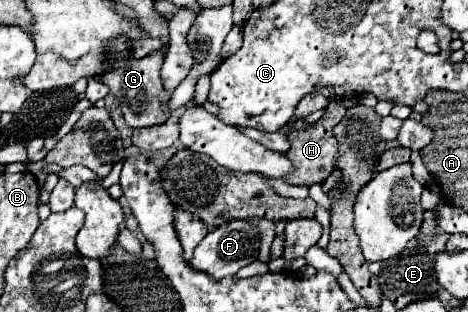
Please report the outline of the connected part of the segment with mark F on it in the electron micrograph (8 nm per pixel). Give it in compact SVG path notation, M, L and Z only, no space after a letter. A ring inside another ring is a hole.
M230 220L230 222L226 222L226 226L222 224L216 230L206 234L206 238L196 246L194 256L188 260L188 266L192 270L204 272L204 274L218 280L218 278L224 278L224 276L232 276L242 266L254 262L256 256L258 256L258 248L260 248L258 230L254 226L250 226L246 220Z

